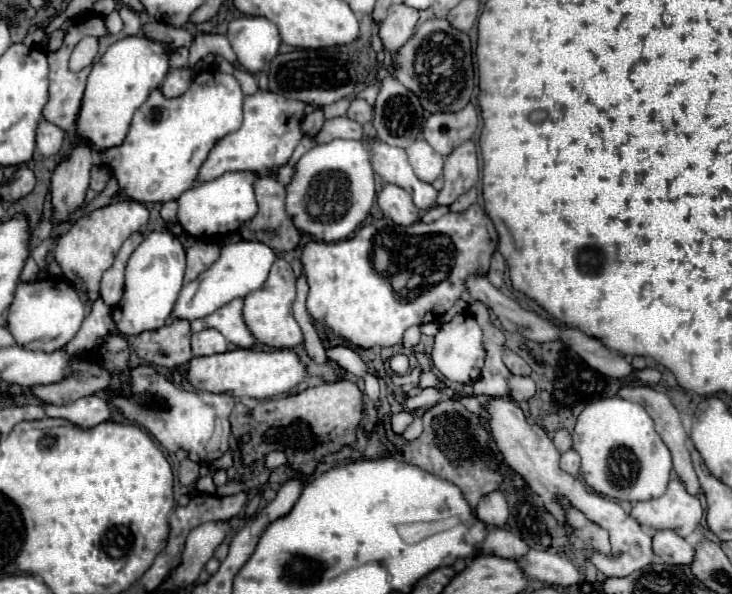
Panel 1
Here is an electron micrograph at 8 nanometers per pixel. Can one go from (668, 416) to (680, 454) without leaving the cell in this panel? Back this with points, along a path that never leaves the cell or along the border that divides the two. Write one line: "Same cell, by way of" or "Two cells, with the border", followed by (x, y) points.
Same cell, by way of (675, 435)

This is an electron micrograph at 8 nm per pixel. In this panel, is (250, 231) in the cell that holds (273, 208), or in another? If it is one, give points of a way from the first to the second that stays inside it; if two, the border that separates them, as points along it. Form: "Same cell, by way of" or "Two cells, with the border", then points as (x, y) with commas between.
Same cell, by way of (271, 225)

